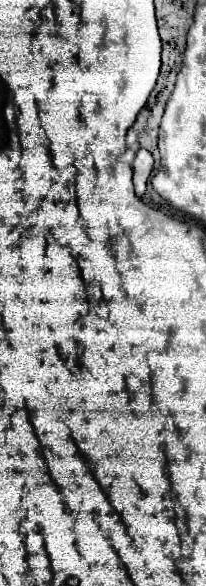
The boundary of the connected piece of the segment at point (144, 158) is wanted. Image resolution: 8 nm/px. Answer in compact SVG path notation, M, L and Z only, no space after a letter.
M140 149L136 153L132 169L134 169L134 187L136 187L138 197L142 197L146 191L146 183L148 183L148 177L152 173L152 163L154 163L154 159L146 149Z

